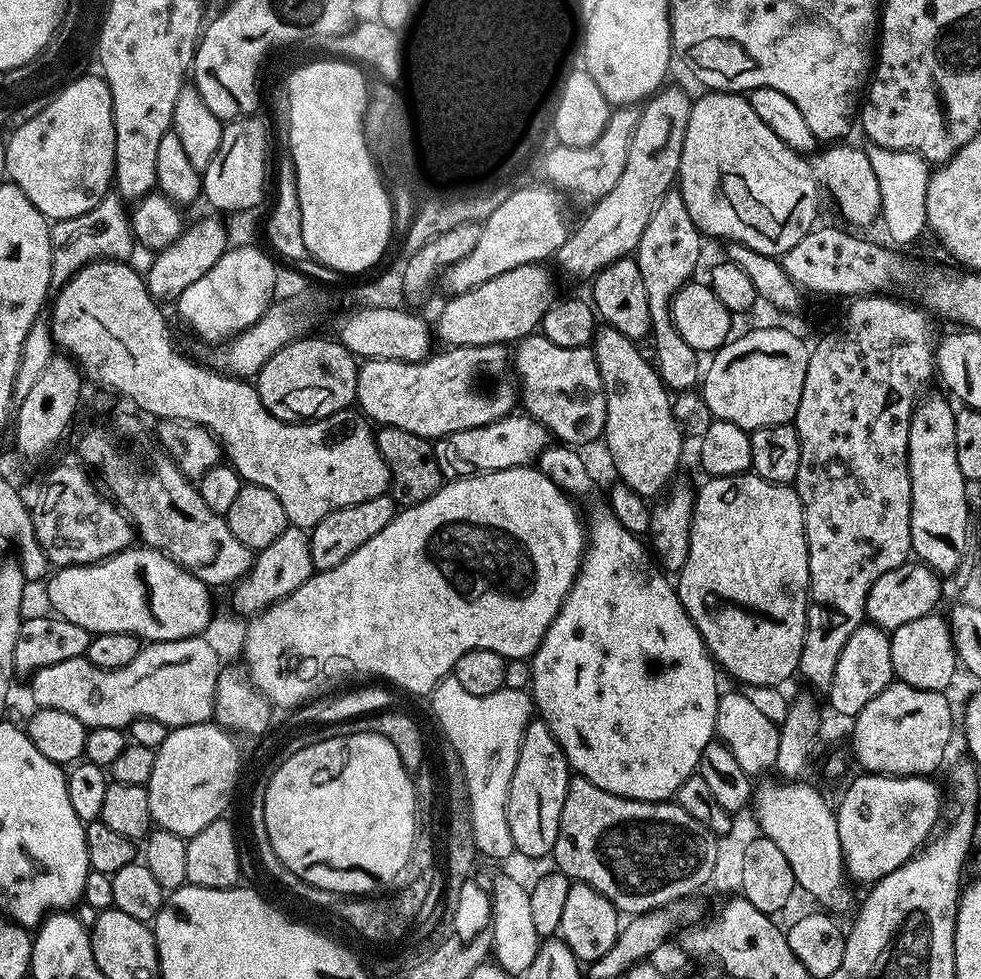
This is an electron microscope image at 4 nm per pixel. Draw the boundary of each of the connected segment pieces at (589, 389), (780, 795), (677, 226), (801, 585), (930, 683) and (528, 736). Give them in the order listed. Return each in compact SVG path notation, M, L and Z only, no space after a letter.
M543 334L524 337L514 348L514 375L518 381L518 396L523 411L544 425L559 443L569 446L592 444L601 439L606 422L606 394L602 386L600 371L596 365L596 354L591 347L563 348L554 346Z
M761 779L754 788L754 813L761 833L786 854L801 893L809 892L820 903L817 905L829 913L846 911L852 904L853 885L844 871L842 842L838 842L833 805L828 805L823 794L808 784L773 779Z
M670 190L651 216L651 221L643 230L639 246L634 253L636 265L642 273L643 285L646 286L647 305L650 308L652 326L650 338L656 347L654 363L660 374L660 381L673 393L684 392L695 384L697 387L702 380L701 357L687 344L686 338L678 334L673 324L671 309L672 299L678 289L693 279L692 274L700 262L702 242L704 242L702 234L699 228L694 226L693 219L690 218L689 211L682 202L680 192Z
M755 474L713 476L695 493L689 554L674 587L713 661L736 680L768 688L797 675L808 629L810 566L804 511L792 484L775 484Z
M940 614L914 618L906 626L898 626L890 634L890 658L895 679L901 684L909 684L918 690L944 692L952 684L958 672L956 647L952 641L952 630L947 619Z
M539 718L529 720L518 750L518 766L514 766L508 795L510 838L514 838L519 855L551 857L552 847L558 838L569 779L568 759L562 746L558 746L550 726Z

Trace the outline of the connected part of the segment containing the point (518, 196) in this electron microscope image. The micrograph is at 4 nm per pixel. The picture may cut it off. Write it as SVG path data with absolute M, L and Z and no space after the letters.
M539 183L528 184L525 188L513 187L510 198L480 224L474 250L438 277L438 288L444 291L445 297L474 290L474 286L482 286L482 282L490 282L490 278L498 278L498 274L506 274L506 270L514 270L514 266L538 264L547 261L547 256L548 259L555 257L570 231L568 208L564 205L565 197L557 189Z

